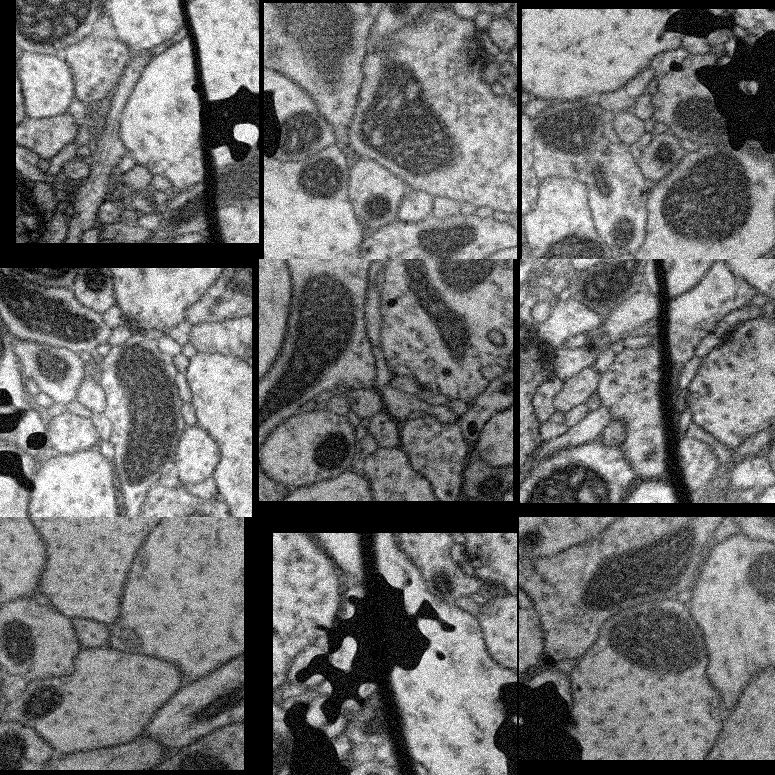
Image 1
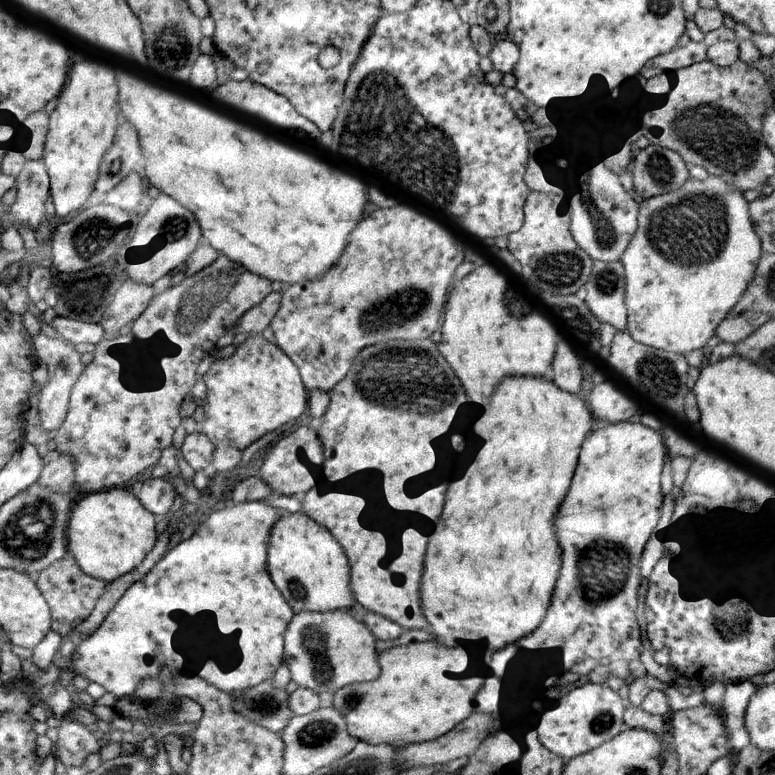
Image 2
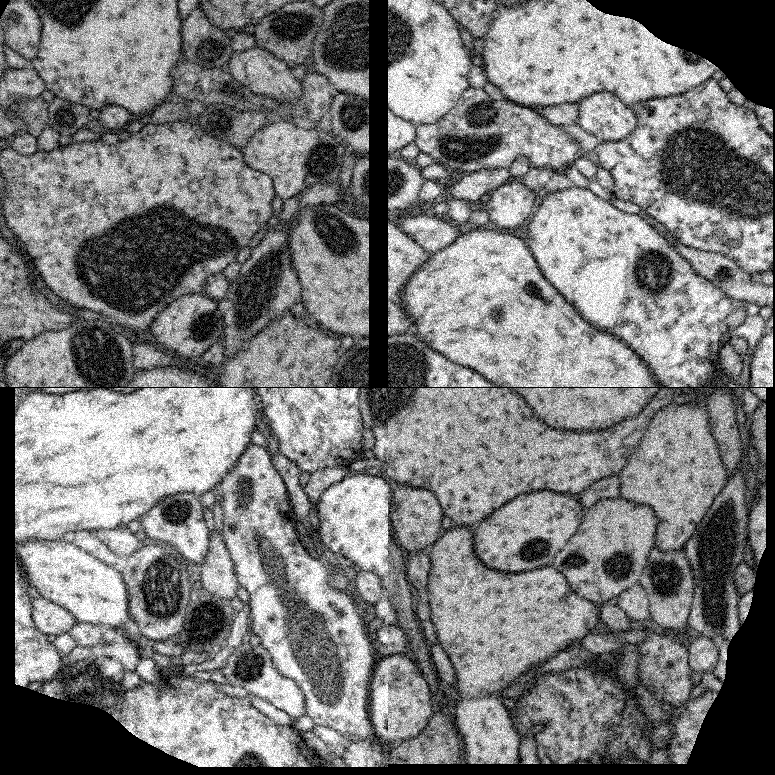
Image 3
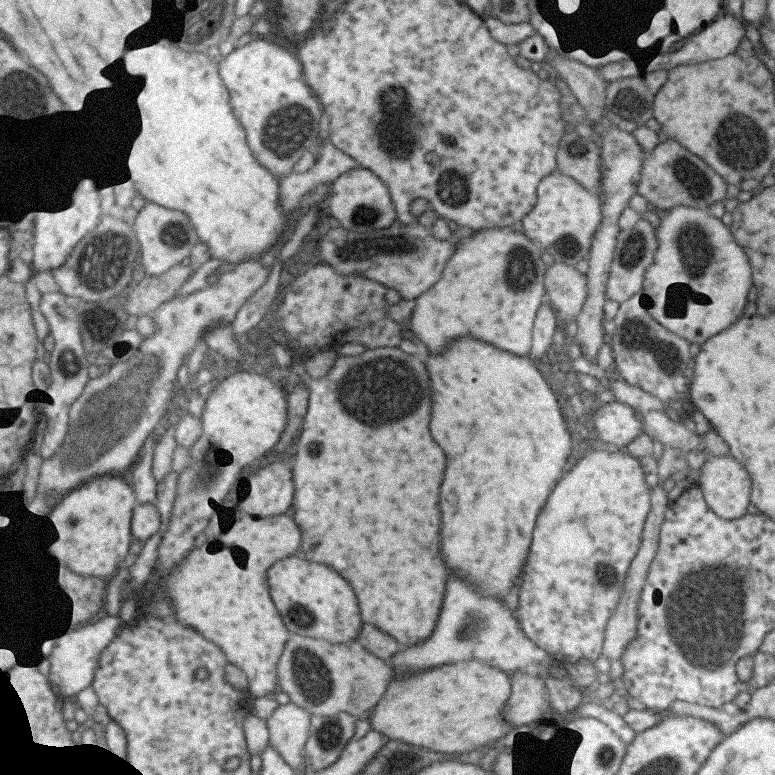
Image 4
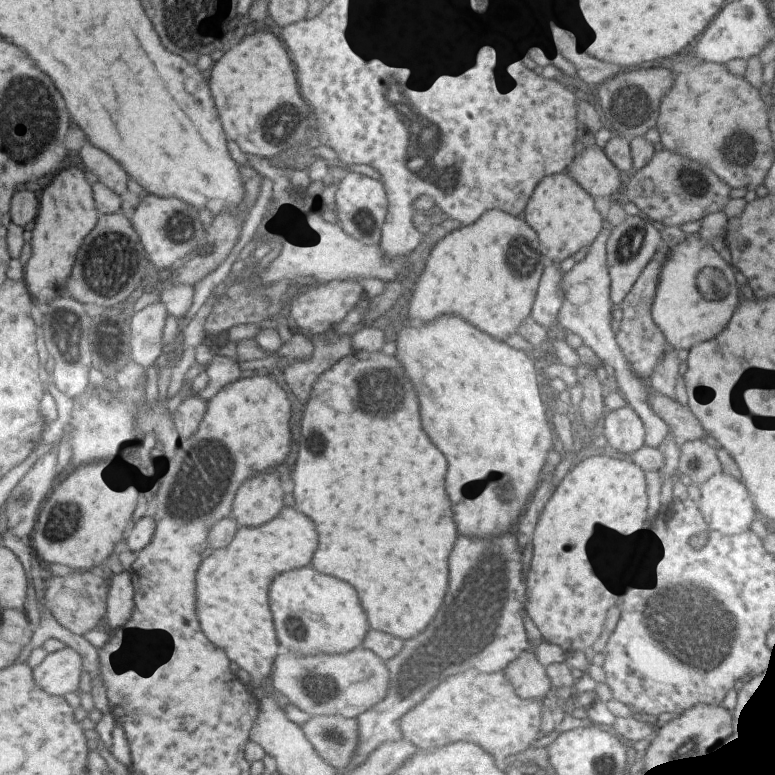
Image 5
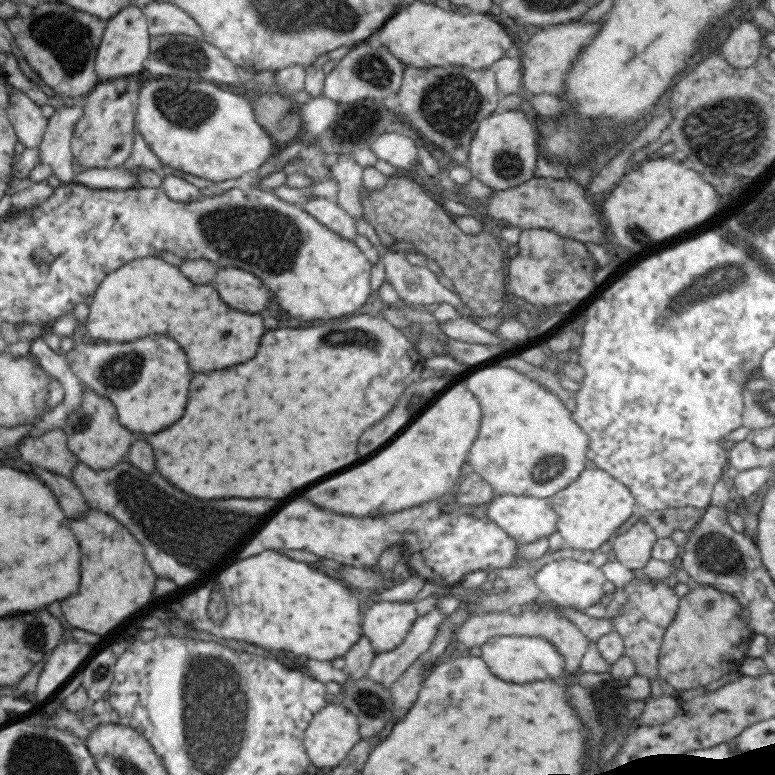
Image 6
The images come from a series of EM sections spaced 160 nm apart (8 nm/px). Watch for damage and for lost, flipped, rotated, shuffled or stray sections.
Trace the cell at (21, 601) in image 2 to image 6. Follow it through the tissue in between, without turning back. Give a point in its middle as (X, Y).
(125, 42)

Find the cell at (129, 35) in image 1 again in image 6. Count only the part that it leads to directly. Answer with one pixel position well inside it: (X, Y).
(202, 128)

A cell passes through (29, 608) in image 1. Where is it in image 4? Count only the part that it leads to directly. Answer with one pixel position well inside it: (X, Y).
(324, 679)

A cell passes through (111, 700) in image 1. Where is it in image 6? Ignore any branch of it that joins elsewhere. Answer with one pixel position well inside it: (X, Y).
(113, 600)

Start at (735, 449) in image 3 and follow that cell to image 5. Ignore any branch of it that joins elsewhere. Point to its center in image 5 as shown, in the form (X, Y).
(526, 674)

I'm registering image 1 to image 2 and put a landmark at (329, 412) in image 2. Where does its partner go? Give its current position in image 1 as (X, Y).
(565, 668)

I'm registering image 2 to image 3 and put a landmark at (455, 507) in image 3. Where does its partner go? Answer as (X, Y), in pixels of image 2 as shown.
(307, 505)

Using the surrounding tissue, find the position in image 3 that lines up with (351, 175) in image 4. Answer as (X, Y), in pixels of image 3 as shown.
(161, 328)

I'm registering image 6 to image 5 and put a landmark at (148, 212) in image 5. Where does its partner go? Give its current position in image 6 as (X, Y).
(507, 120)

